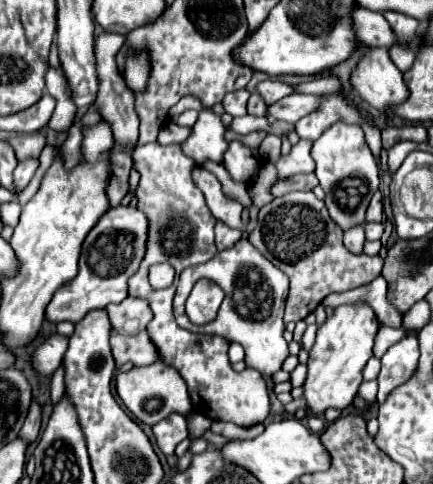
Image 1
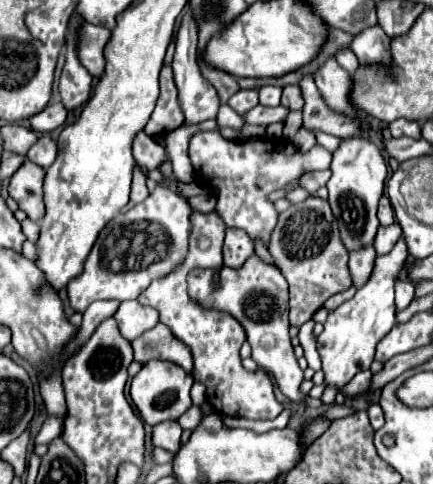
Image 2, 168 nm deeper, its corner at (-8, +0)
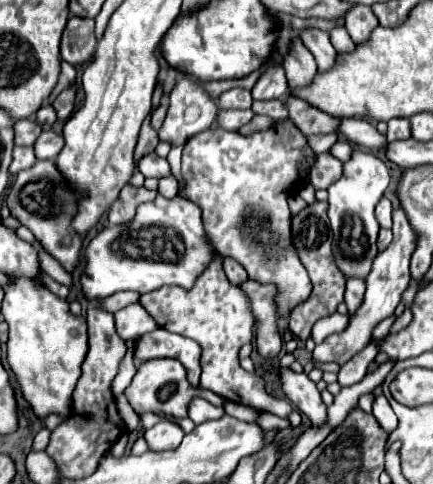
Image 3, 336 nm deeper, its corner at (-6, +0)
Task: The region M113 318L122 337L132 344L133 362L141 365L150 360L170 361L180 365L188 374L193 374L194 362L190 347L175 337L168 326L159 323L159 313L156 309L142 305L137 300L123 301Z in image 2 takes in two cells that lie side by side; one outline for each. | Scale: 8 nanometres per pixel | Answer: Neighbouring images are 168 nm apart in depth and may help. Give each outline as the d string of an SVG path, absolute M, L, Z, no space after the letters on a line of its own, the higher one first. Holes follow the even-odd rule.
M129 300L120 302L113 318L122 337L131 342L158 324L159 313L156 309L142 305L137 300Z
M159 323L134 341L133 362L147 363L150 360L163 360L176 363L184 368L188 374L194 372L194 362L190 347L175 337L172 330L163 323Z

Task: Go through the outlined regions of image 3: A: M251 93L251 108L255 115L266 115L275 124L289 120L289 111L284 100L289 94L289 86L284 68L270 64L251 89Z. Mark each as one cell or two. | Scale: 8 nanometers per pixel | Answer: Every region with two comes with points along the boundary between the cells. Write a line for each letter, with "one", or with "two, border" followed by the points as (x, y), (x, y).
A: two, border (283, 99), (268, 100), (253, 100)

